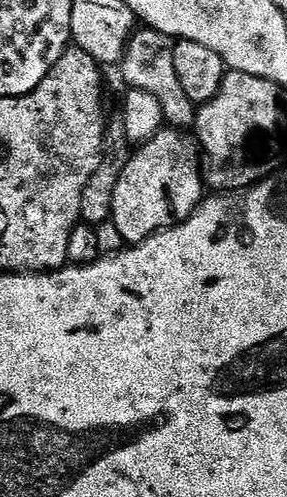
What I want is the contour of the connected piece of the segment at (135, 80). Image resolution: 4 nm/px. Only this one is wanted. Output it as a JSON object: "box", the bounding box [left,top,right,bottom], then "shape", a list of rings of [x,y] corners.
{"box":[120,29,196,129],"shape":[[[138,29],[126,40],[126,50],[120,60],[122,79],[127,88],[144,93],[152,93],[160,101],[162,118],[171,128],[190,129],[196,123],[196,105],[184,94],[184,88],[176,78],[176,65],[172,65],[171,44],[167,36],[158,31]]]}

